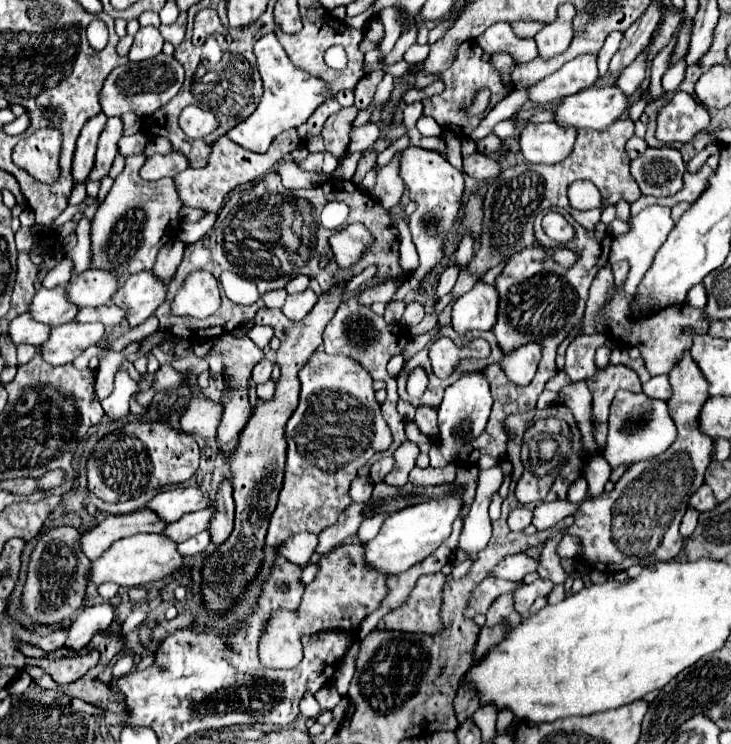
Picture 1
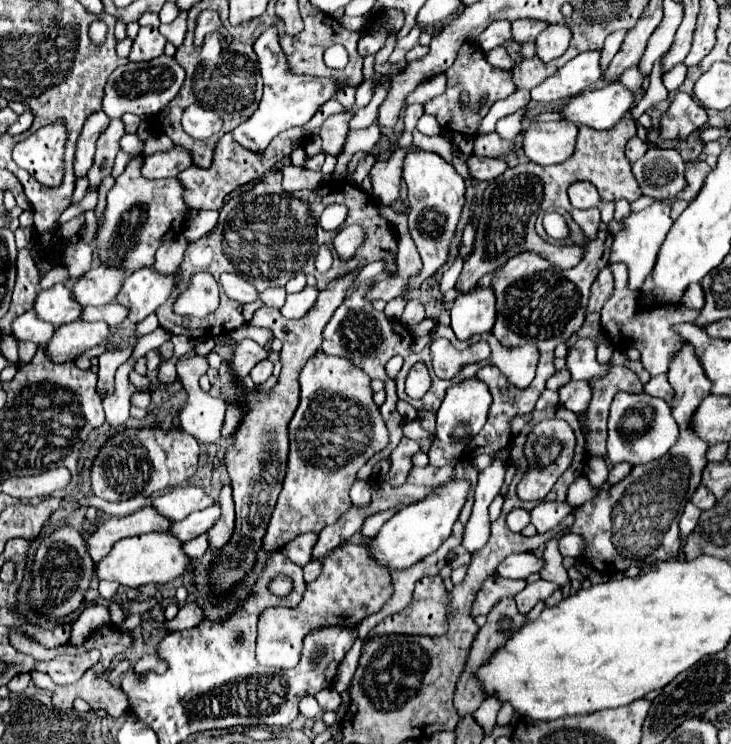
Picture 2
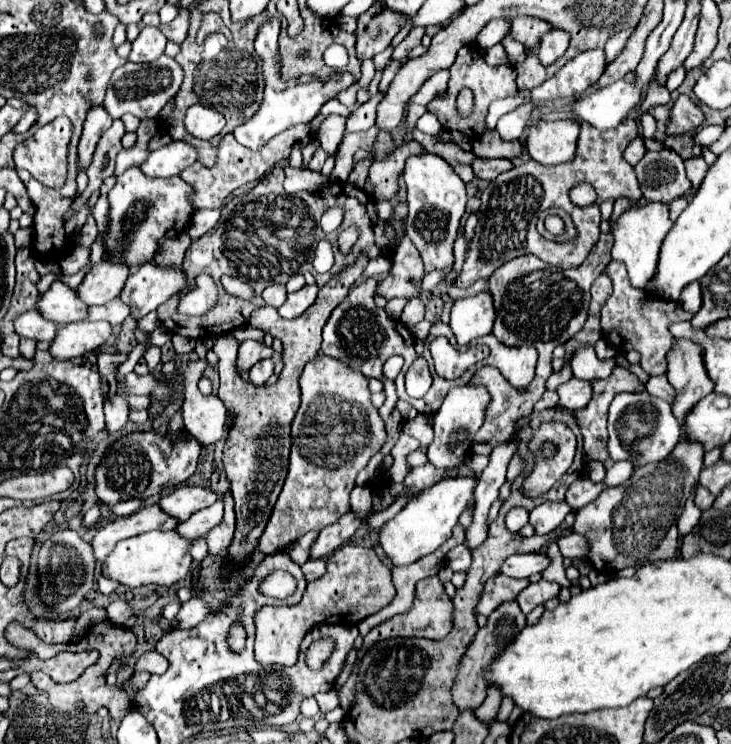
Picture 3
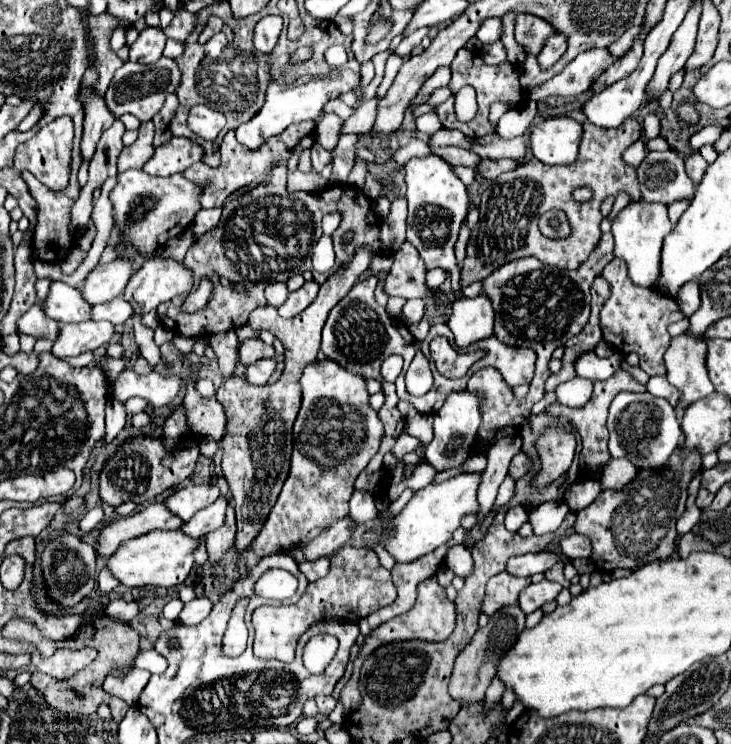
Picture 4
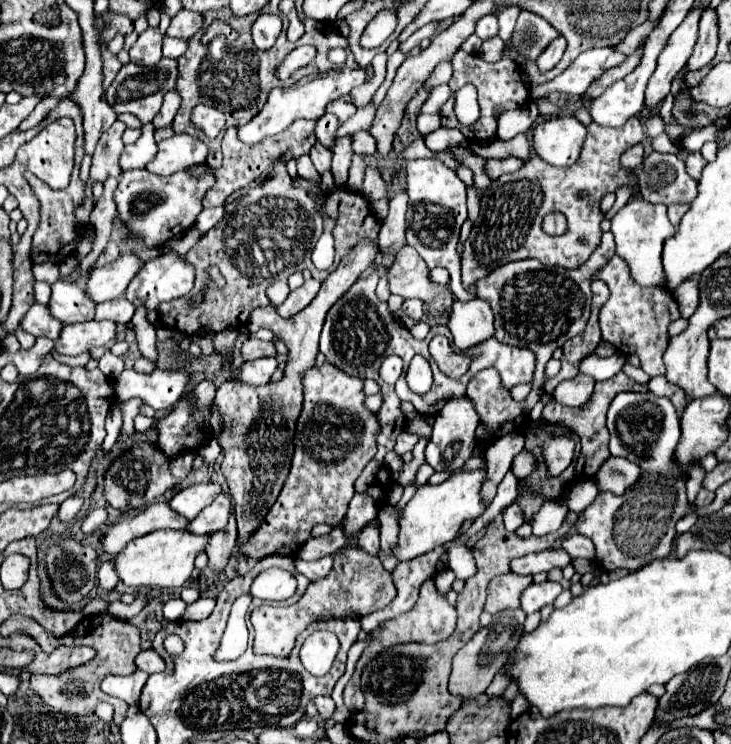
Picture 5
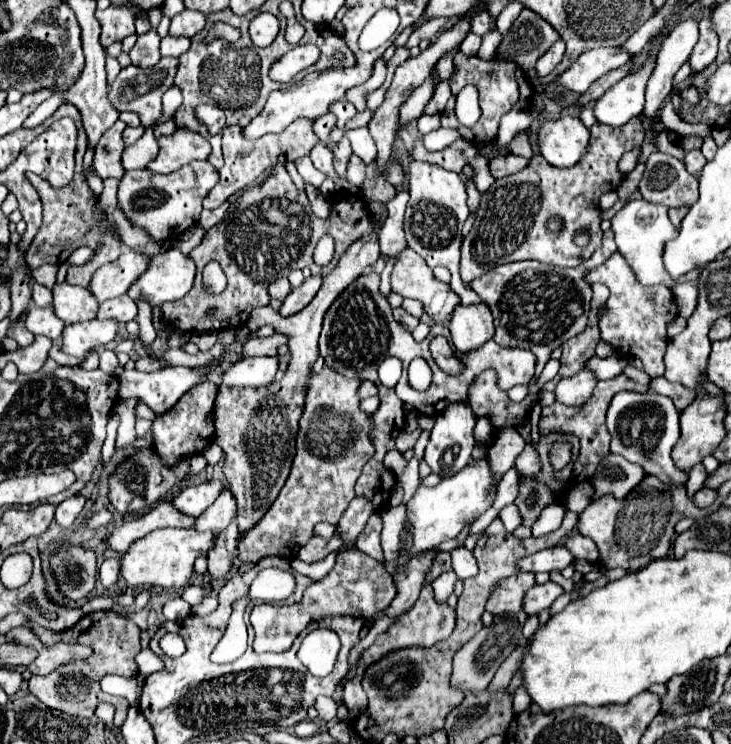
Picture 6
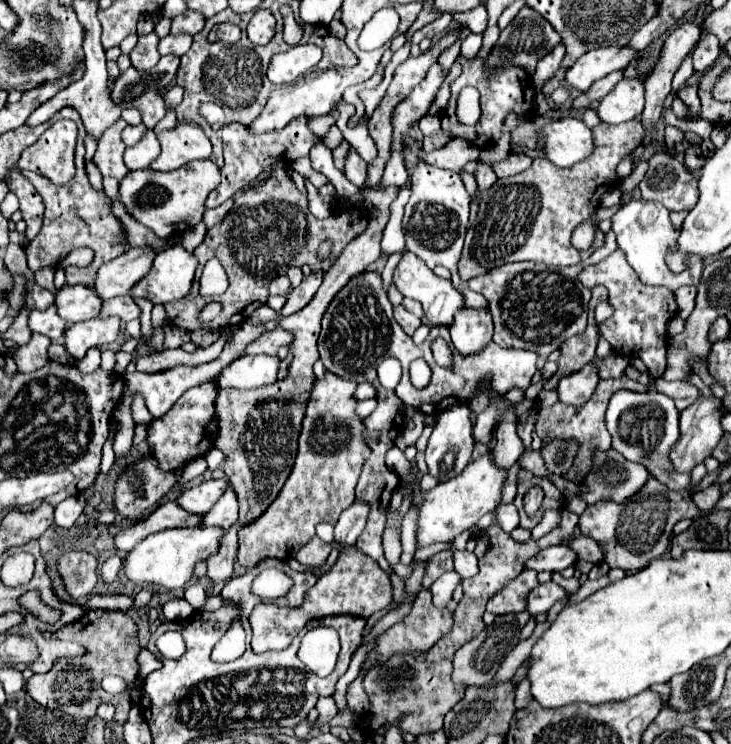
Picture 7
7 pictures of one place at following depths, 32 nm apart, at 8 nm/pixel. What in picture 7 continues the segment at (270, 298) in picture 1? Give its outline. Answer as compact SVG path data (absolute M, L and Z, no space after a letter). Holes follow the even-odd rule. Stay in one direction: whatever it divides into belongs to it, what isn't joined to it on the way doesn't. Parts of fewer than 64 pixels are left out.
M278 276L278 278L272 280L272 284L270 284L270 294L272 294L272 296L286 294L288 288L290 288L290 280L288 280L288 276Z

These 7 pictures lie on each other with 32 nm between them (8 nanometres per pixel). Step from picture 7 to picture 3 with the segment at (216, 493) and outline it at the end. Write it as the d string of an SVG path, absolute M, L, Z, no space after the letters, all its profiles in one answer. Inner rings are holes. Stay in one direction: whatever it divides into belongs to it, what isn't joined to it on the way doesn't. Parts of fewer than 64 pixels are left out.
M182 486L170 492L168 496L160 498L156 504L160 510L170 514L176 520L188 520L192 512L198 512L202 508L212 506L218 500L216 492L200 488L200 486Z

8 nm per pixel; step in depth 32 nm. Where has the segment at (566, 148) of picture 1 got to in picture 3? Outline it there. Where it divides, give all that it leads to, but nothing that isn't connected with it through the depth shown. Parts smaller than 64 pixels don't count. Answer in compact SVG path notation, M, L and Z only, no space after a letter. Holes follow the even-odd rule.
M574 120L536 122L526 134L526 152L540 164L562 164L572 160L580 126Z

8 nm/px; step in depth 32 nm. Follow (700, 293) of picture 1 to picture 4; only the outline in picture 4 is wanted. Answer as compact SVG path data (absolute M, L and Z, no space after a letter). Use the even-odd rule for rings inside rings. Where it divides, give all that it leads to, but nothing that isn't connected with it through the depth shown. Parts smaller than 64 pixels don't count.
M692 282L692 284L686 284L684 290L680 290L680 300L678 300L680 308L684 314L692 316L698 306L700 306L700 288L698 288L698 282Z

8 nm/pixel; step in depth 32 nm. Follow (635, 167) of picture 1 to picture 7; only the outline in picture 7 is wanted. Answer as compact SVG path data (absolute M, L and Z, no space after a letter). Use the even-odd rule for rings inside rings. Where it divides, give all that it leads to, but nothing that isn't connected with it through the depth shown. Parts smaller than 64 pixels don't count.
M656 152L648 160L648 172L640 182L644 200L654 200L672 210L688 210L696 204L698 178L684 164L664 152Z

